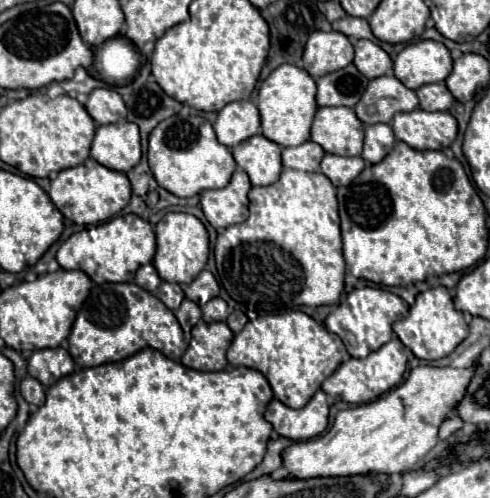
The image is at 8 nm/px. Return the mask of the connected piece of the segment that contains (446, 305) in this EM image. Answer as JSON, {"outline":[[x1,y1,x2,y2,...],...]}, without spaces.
{"outline":[[440,285,426,289,416,297,416,303,410,307,408,317,394,323,394,333,418,359,434,361,448,357,456,349,456,345,468,335,468,325,464,321,464,315,454,309,448,289]]}

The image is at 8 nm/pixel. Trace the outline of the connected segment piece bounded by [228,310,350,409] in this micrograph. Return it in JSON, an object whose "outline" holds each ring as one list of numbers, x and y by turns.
{"outline":[[300,310,262,315,248,321,228,349,228,363,232,367,250,367,260,371,268,379,274,397,294,409,304,407,320,389,322,381,348,357,350,355,338,335,330,333]]}

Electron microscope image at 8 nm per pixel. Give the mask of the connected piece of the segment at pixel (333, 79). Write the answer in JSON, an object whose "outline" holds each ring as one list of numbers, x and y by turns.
{"outline":[[348,65,340,71,318,77,316,85,318,85,316,103,320,107,326,107,326,105,354,107,362,97,368,85,368,79,354,65]]}

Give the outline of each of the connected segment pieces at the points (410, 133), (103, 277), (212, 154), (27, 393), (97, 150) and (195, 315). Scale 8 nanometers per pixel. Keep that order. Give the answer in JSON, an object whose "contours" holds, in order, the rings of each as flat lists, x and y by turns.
{"contours":[[[414,109,408,113,398,113,392,119,392,129,396,139,408,143,418,151,444,149,456,139,456,119,448,111,428,113]],[[118,215,98,225,87,225,70,235,58,249,56,261,62,269,78,269,94,283,132,283,138,267,152,261,156,253,154,231,148,221,136,215]],[[174,115,158,123,148,137,148,165,156,183,176,197,194,197,206,189,226,187,236,169,230,149,216,139,212,125,198,115]],[[26,375,20,383,20,393,22,397,32,403,32,405,42,405,44,403,44,387,30,375]],[[112,123,96,127,90,157,114,171,130,171,142,157,136,123]],[[184,299,184,301,182,301,182,305,180,305,180,307,174,311,174,315,176,315,178,323,182,325,185,342,189,343,192,338,192,327,194,327,194,325,200,321,200,317,202,317,202,313,200,313,200,307,198,307,194,301,190,301,190,299]]]}

